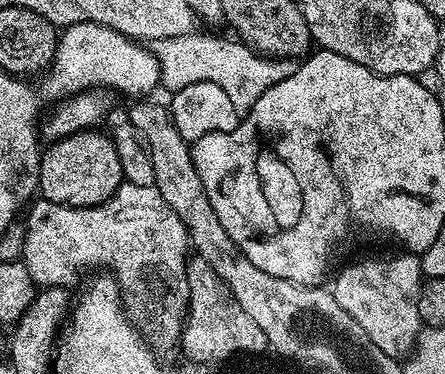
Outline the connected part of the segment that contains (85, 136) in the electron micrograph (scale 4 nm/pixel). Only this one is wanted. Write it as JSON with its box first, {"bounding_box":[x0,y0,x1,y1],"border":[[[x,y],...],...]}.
{"bounding_box":[38,128,124,207],"border":[[[95,128],[83,129],[80,133],[71,133],[69,137],[62,137],[51,142],[52,145],[43,150],[40,155],[40,187],[38,190],[39,196],[43,200],[50,203],[58,203],[59,205],[69,205],[70,207],[90,207],[91,205],[100,205],[103,201],[108,201],[114,195],[114,191],[118,191],[118,187],[124,181],[124,172],[122,171],[122,163],[118,163],[118,151],[114,147],[111,136],[107,132],[96,133]]]}

